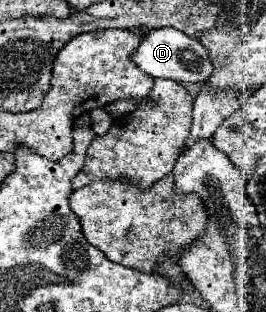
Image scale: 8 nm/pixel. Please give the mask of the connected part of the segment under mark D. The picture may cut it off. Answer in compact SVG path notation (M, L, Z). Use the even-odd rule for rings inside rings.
M170 27L148 31L146 37L140 41L138 51L132 53L132 57L144 73L152 77L174 79L178 83L206 83L208 77L214 73L214 65L210 63L206 47L196 37L188 37L186 33Z

